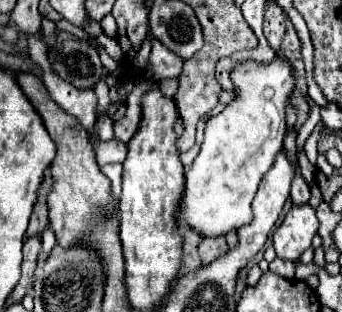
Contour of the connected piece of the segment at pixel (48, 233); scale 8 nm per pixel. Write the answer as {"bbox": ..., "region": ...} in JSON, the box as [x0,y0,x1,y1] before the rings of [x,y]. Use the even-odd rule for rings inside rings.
{"bbox":[38,227,56,266],"region":[[[50,227],[45,228],[42,233],[42,250],[38,259],[39,266],[42,265],[42,261],[46,259],[48,253],[50,253],[50,251],[56,244],[54,231]]]}

